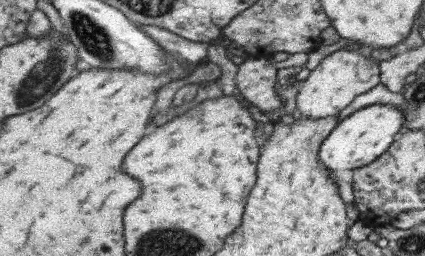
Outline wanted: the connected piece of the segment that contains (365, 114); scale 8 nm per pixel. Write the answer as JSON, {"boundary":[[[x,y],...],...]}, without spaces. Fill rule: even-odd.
{"boundary":[[[393,104],[368,105],[354,111],[343,121],[340,121],[333,132],[319,147],[319,161],[330,171],[356,170],[367,167],[375,159],[388,151],[397,137],[402,133],[404,113]]]}

